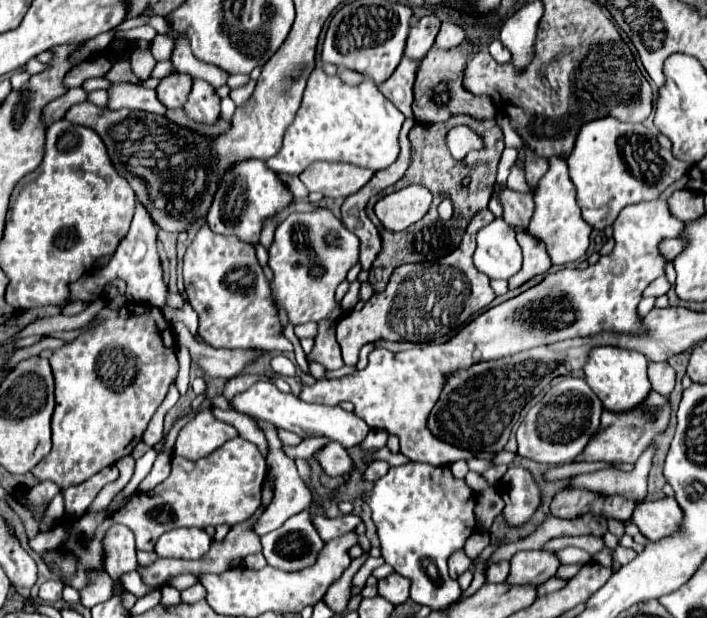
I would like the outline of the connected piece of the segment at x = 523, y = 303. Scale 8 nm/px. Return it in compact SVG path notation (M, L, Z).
M662 200L626 206L614 222L614 250L608 256L602 256L594 266L584 270L562 268L546 274L540 284L486 310L444 344L430 344L398 354L386 348L374 348L364 370L334 380L322 378L314 384L302 382L300 400L328 406L336 406L342 400L352 402L354 412L364 418L370 428L398 436L400 452L414 462L446 466L460 458L476 458L470 450L458 450L456 446L434 438L426 426L446 378L454 374L454 370L566 338L590 336L606 330L620 334L646 334L646 326L642 326L644 318L638 314L638 302L642 300L646 286L664 274L666 260L658 252L658 242L664 238L676 238L682 228L684 224L670 214L668 204Z

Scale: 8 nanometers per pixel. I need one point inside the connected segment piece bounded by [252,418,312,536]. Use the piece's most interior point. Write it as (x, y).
(292, 496)

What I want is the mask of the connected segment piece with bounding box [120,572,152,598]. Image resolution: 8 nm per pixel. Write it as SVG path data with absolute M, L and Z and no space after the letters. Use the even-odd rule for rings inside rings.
M126 572L126 574L122 574L120 582L122 582L122 586L124 586L126 590L130 590L136 598L142 598L144 594L148 594L148 592L152 590L152 588L148 588L148 586L142 582L142 578L140 578L138 572Z

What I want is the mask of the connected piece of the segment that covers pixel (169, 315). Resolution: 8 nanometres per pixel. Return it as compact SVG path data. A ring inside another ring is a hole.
M184 302L182 308L166 306L166 308L164 308L164 316L166 316L166 320L172 322L172 324L174 324L174 322L184 322L192 334L198 332L198 322L200 322L200 320L198 320L196 310L194 310L188 302Z

